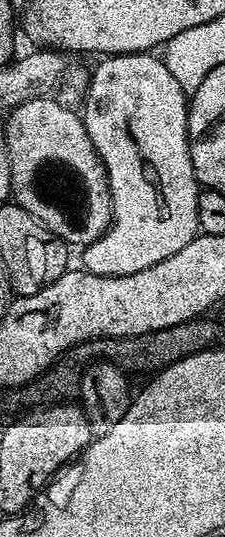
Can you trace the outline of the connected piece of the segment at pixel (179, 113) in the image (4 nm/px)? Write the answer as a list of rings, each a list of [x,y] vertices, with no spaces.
[[[119,53],[116,55],[105,55],[93,69],[93,74],[89,77],[89,90],[85,93],[85,109],[83,108],[83,120],[87,127],[87,135],[91,135],[91,143],[95,151],[101,156],[101,162],[105,165],[105,174],[109,180],[109,194],[113,204],[113,220],[109,230],[99,239],[95,239],[91,244],[84,246],[80,250],[80,264],[88,273],[103,275],[104,277],[118,277],[119,275],[135,275],[135,271],[147,271],[147,267],[155,267],[155,263],[163,263],[175,251],[183,251],[191,239],[199,236],[197,224],[199,223],[199,195],[202,186],[195,175],[195,167],[191,163],[191,151],[189,150],[189,101],[179,87],[179,82],[171,71],[167,71],[164,60],[160,56],[148,53]]]

